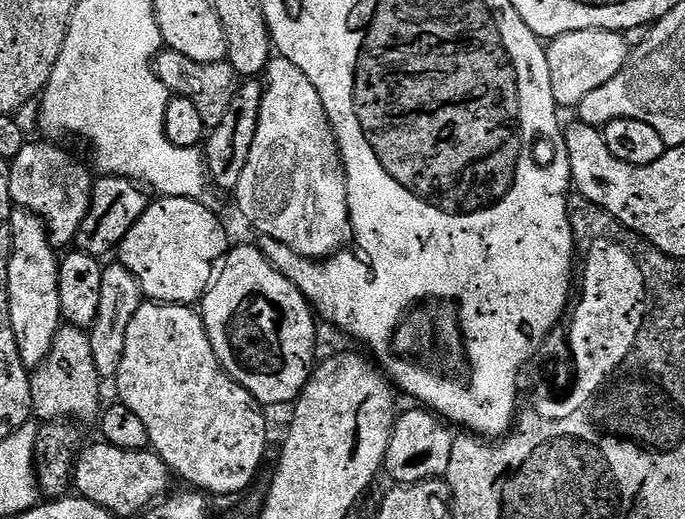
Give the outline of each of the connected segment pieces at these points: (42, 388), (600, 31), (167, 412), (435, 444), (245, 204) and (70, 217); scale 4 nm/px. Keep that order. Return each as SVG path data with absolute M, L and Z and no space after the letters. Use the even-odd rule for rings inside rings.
M64 324L54 338L54 346L50 346L50 354L31 373L31 377L32 411L37 421L95 421L101 415L102 378L94 366L94 350L90 350L90 338L85 329Z
M605 28L578 30L570 34L555 37L547 45L546 51L550 62L550 80L554 86L554 98L562 107L577 107L598 86L606 86L618 70L630 59L630 44L621 33ZM552 44L552 45L551 45Z
M155 302L141 304L138 314L134 314L130 327L126 330L126 350L122 350L122 366L118 366L118 374L114 377L114 384L116 384L117 394L120 395L117 396L119 403L134 410L134 414L138 414L138 419L146 425L151 451L162 458L162 462L173 477L181 476L186 482L185 485L196 490L203 490L208 494L213 492L216 496L233 495L232 497L235 497L252 487L252 481L255 480L256 473L260 470L260 463L264 461L264 451L270 446L268 420L264 417L265 409L257 404L254 397L234 377L229 376L225 368L220 365L214 354L214 346L210 346L204 317L195 307L187 304L157 304Z
M412 406L409 412L401 411L396 418L396 425L392 427L392 437L390 438L390 446L386 450L386 458L384 459L383 471L388 472L388 476L397 485L401 484L417 484L423 480L434 480L444 478L448 475L448 467L450 466L450 450L454 439L454 432L451 427L436 413L428 411L423 406Z
M277 55L268 64L267 76L268 80L266 79L264 84L262 110L258 116L258 134L254 134L254 146L250 146L250 158L246 158L246 170L242 170L242 178L238 178L238 186L234 190L236 204L240 207L241 214L257 228L260 236L274 238L278 242L290 246L290 250L298 250L298 254L308 256L312 260L323 260L336 255L347 245L344 243L352 240L352 223L348 213L348 176L344 173L344 160L340 156L340 147L336 141L330 118L322 106L322 98L318 94L318 90L314 90L310 78L306 78L306 74L302 74L302 70L298 70L298 66L294 66L294 62L290 62L281 55Z
M36 140L33 144L25 142L8 165L13 205L34 214L44 223L52 247L57 250L68 250L75 245L78 226L82 226L82 218L86 218L86 210L90 210L94 175L89 168L75 160L66 149L44 140Z

